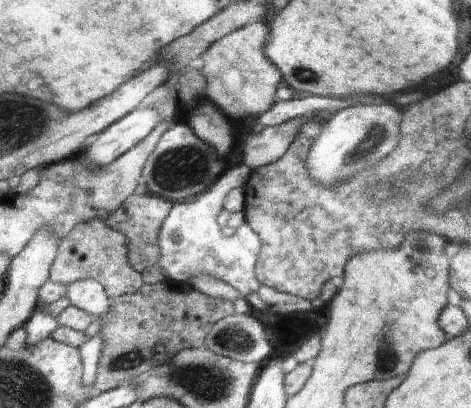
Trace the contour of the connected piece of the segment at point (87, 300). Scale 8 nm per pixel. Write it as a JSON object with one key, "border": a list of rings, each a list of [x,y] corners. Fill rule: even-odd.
{"border":[[[92,278],[79,279],[66,285],[66,296],[71,306],[85,311],[88,315],[101,317],[109,311],[109,297],[103,285]]]}

